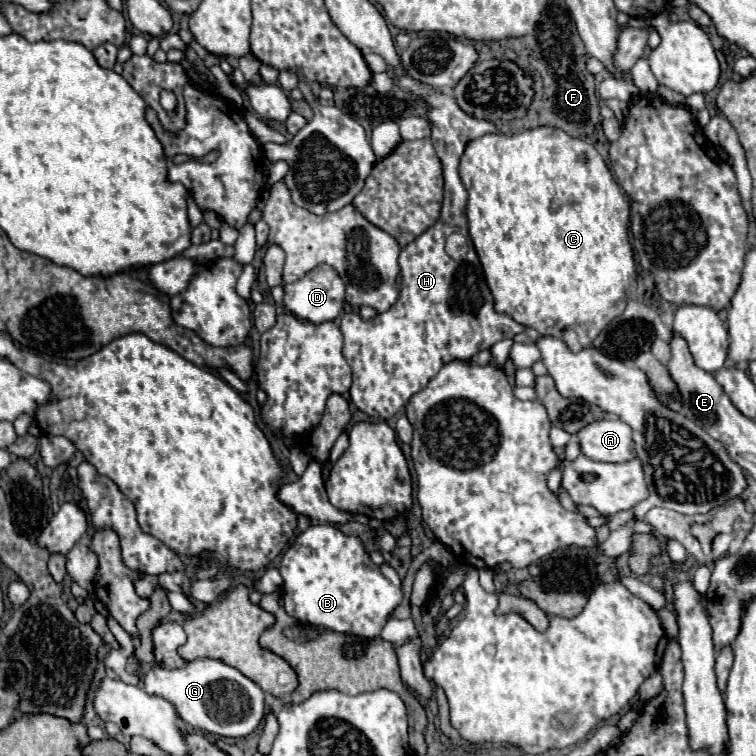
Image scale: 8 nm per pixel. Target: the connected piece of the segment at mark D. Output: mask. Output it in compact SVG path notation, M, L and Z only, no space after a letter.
M314 268L304 280L284 284L284 306L312 324L330 322L344 308L344 284L332 268Z

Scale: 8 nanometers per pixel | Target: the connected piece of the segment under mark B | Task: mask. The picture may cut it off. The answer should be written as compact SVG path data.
M316 524L304 530L284 552L280 574L284 578L284 606L292 618L364 638L380 634L388 614L402 600L398 572L390 570L390 578L386 578L374 568L362 540L342 534L332 524Z

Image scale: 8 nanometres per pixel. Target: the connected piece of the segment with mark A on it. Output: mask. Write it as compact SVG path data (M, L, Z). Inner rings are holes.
M600 418L578 434L582 454L600 462L624 462L636 456L632 430L620 418Z

